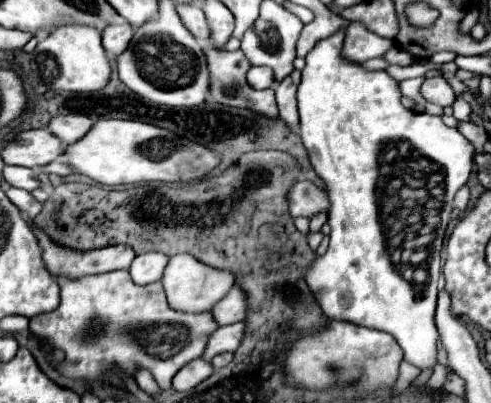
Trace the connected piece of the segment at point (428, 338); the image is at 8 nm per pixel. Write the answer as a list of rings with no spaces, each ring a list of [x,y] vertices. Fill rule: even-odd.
[[[337,31],[321,39],[311,53],[307,53],[297,89],[299,135],[331,199],[329,249],[325,255],[313,259],[303,279],[327,317],[391,333],[401,345],[405,361],[421,371],[433,369],[437,365],[439,339],[433,321],[437,279],[441,273],[439,251],[453,209],[453,197],[469,179],[475,149],[457,129],[447,127],[441,117],[405,109],[401,105],[399,83],[387,71],[367,71],[361,63],[347,61],[341,55],[343,39],[345,31]],[[395,140],[411,141],[413,149],[445,167],[447,173],[441,225],[435,231],[431,261],[427,261],[427,285],[423,285],[423,293],[415,293],[415,285],[411,285],[407,277],[399,277],[399,269],[395,269],[391,253],[387,253],[375,201],[379,149],[381,143]]]

